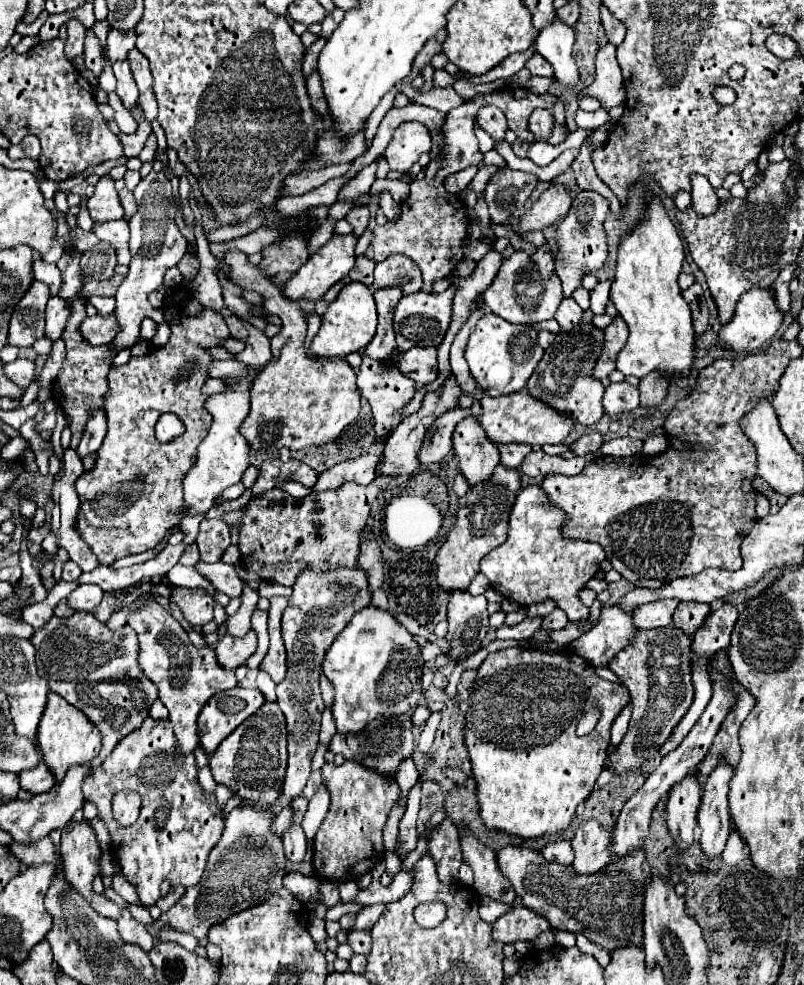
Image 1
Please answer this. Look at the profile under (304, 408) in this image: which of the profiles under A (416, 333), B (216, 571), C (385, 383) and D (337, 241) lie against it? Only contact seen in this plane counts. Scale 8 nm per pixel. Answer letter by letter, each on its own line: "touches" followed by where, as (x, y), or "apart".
A: apart
B: apart
C: touches (356, 385)
D: touches (288, 298)

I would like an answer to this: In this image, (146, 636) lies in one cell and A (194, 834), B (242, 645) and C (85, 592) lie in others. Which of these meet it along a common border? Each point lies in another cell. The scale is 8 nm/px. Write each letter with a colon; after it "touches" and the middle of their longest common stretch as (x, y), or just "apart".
A: touches (176, 738)
B: touches (220, 664)
C: apart

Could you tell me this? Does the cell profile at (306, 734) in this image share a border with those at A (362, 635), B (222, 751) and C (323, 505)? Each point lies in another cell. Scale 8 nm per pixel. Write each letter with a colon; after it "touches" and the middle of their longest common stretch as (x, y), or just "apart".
A: touches (337, 634)
B: touches (283, 713)
C: touches (321, 570)

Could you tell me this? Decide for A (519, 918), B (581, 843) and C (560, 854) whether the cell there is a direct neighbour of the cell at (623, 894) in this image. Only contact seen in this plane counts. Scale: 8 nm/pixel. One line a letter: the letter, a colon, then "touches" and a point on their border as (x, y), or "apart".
A: touches (535, 912)
B: touches (591, 874)
C: touches (553, 862)

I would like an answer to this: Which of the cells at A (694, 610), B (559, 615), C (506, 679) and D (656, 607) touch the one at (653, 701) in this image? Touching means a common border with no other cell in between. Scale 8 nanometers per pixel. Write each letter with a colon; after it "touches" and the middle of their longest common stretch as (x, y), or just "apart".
A: touches (682, 630)
B: apart
C: touches (627, 691)
D: touches (654, 627)

